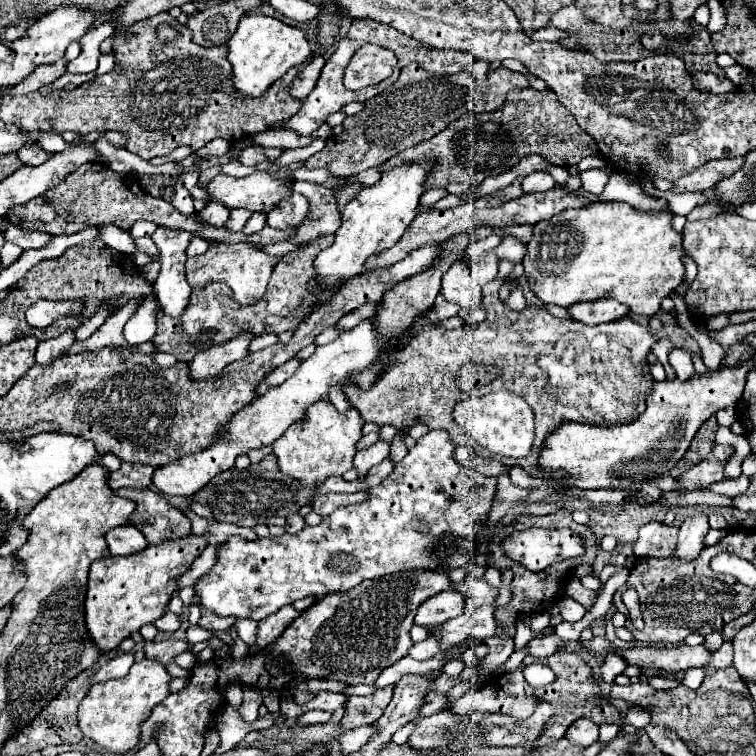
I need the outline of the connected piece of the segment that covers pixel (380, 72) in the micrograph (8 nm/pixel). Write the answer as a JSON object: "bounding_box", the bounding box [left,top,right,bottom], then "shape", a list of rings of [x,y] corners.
{"bounding_box":[344,44,398,90],"shape":[[[364,44],[354,52],[346,70],[344,70],[344,88],[358,90],[364,86],[378,84],[388,78],[396,68],[398,60],[392,50],[382,48],[378,44]]]}

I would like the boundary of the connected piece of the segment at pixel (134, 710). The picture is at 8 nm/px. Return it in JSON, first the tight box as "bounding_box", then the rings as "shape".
{"bounding_box":[78,658,172,754],"shape":[[[146,658],[142,664],[134,664],[124,678],[94,684],[78,706],[78,728],[86,738],[114,754],[130,752],[138,744],[140,724],[150,716],[152,708],[170,694],[170,680],[172,676],[162,664]]]}

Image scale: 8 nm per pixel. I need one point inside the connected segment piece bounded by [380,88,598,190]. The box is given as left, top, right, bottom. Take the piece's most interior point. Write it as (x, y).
(475, 146)

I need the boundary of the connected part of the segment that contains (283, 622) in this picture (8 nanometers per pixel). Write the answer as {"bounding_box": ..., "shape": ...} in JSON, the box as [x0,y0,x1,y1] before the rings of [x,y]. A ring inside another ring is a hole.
{"bounding_box":[252,606,300,650],"shape":[[[284,606],[284,608],[280,608],[278,612],[270,614],[268,618],[260,620],[260,622],[258,622],[258,632],[256,632],[256,644],[254,644],[252,648],[264,650],[264,648],[266,648],[272,640],[276,640],[276,638],[284,632],[284,628],[286,628],[294,618],[298,618],[298,616],[300,616],[300,612],[294,610],[294,606]]]}

